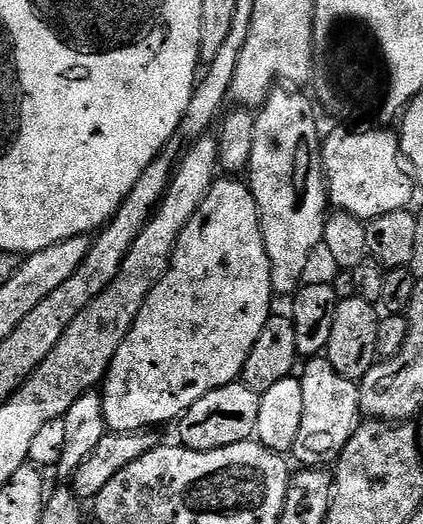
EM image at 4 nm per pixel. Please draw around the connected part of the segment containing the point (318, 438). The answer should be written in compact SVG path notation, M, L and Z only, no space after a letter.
M317 356L309 358L303 363L298 377L302 384L302 424L298 428L295 449L301 450L304 455L300 458L299 465L304 468L324 468L329 465L328 458L324 454L335 455L344 449L344 445L350 440L358 423L361 421L360 412L360 388L353 379L342 376L328 363L327 357Z

